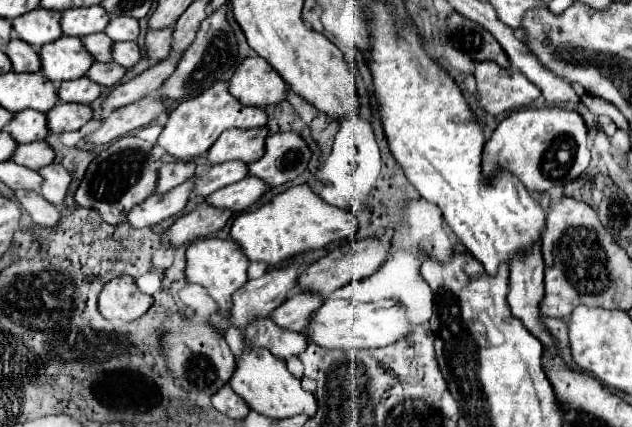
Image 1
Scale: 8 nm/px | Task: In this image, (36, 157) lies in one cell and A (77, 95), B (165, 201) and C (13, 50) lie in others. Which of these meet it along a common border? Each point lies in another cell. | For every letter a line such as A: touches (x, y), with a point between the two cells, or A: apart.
A: apart
B: apart
C: apart

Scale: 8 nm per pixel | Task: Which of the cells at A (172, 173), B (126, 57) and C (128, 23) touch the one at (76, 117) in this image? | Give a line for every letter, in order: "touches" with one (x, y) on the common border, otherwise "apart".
A: apart
B: apart
C: apart

